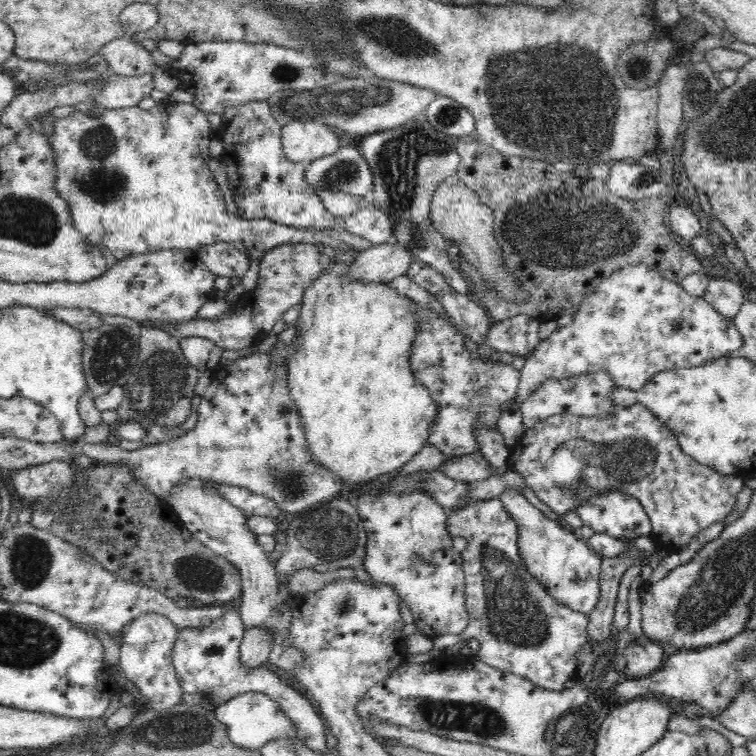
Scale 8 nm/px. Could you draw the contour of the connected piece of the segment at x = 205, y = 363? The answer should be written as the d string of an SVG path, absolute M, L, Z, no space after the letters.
M189 336L180 337L179 345L183 355L188 359L189 365L201 374L206 371L214 372L220 363L220 356L224 349L216 345L212 339Z

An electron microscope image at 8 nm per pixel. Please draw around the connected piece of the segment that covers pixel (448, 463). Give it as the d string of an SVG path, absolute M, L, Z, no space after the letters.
M480 451L473 454L452 459L446 458L441 472L453 480L470 482L480 482L495 476L495 469L488 463L488 460Z

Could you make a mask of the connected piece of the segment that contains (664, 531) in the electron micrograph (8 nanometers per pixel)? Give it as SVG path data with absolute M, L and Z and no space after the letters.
M642 404L618 410L615 414L605 415L604 417L580 417L572 414L560 414L545 418L545 420L538 422L534 429L524 432L518 444L511 448L509 464L513 471L518 472L525 479L527 486L534 490L537 497L560 516L567 512L575 511L581 502L587 501L596 493L607 490L626 491L626 493L638 499L646 509L647 515L651 520L652 535L650 537L656 545L655 548L664 553L676 552L680 548L690 545L691 541L694 541L701 534L702 530L710 528L716 522L725 520L726 516L734 508L736 495L742 490L744 484L744 480L740 476L731 476L730 474L725 476L724 474L715 473L712 469L696 463L691 457L684 454L674 432Z

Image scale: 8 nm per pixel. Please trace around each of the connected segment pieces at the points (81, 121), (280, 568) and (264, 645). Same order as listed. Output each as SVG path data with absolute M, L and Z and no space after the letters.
M167 99L149 110L144 110L138 107L138 105L123 109L105 109L100 118L90 117L90 115L84 115L80 111L76 111L67 117L58 119L56 124L54 124L53 135L50 138L46 136L46 139L48 139L48 144L52 145L52 149L56 151L56 192L60 193L60 197L65 202L68 202L68 207L72 213L71 218L73 220L73 225L92 246L103 246L104 248L111 250L117 260L122 260L123 258L128 258L135 254L153 253L166 249L188 249L197 251L201 246L214 244L215 242L230 242L233 244L242 242L248 250L249 256L257 258L258 260L261 260L267 250L284 243L316 244L321 242L328 244L328 246L331 246L335 251L352 250L352 248L353 250L364 251L374 245L363 236L352 234L339 227L324 228L324 230L312 230L311 228L298 230L291 226L284 226L284 224L272 222L269 218L247 219L242 218L240 215L238 215L236 221L233 221L233 219L230 218L230 214L228 214L224 196L208 167L212 158L212 156L210 156L209 144L214 135L215 132L210 128L210 123L208 123L208 115L196 108L193 103L173 103Z
M336 496L323 504L310 506L302 513L296 513L286 519L284 528L287 532L287 551L277 560L275 573L279 582L288 582L296 570L312 568L320 564L328 564L332 569L350 567L355 570L356 577L366 584L374 580L368 576L363 565L364 551L368 538L362 519L356 523L350 517L356 509L341 496Z
M267 628L245 630L239 648L242 666L252 670L264 666L269 658L272 643L273 638Z

